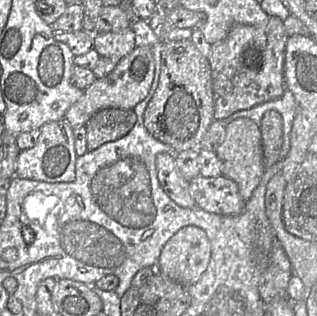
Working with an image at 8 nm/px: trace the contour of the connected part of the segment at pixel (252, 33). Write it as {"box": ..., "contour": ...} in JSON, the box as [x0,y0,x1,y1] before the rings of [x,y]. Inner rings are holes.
{"box":[207,17,289,120],"contour":[[[270,17],[268,22],[262,25],[235,24],[225,39],[212,45],[207,59],[211,68],[216,120],[226,119],[238,111],[250,109],[283,96],[287,90],[284,62],[289,37],[284,28],[284,21],[278,17]]]}

